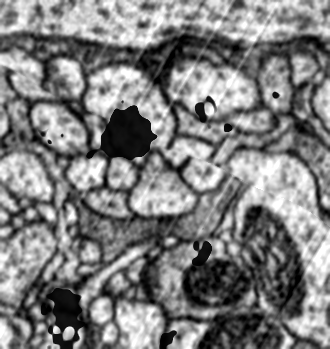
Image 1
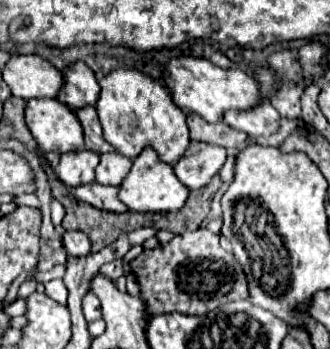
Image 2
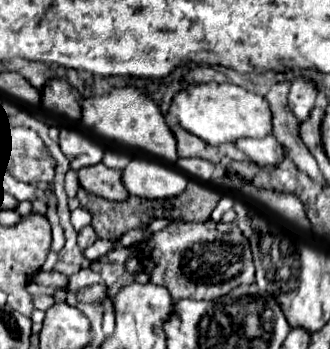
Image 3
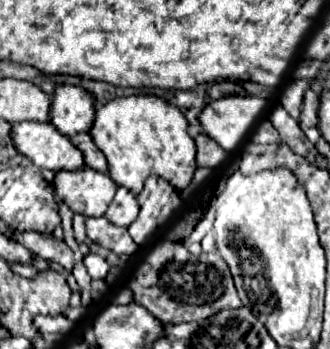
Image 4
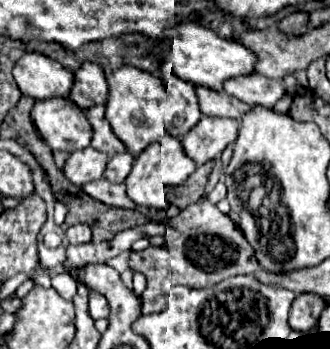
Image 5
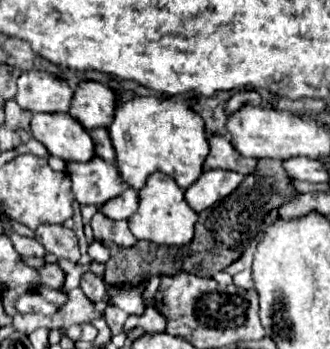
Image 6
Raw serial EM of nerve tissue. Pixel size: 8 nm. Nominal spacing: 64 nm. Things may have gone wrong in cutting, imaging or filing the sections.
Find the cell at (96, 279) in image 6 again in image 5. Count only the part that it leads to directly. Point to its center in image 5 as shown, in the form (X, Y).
(80, 234)

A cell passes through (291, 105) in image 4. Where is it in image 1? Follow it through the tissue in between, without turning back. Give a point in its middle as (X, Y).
(305, 67)

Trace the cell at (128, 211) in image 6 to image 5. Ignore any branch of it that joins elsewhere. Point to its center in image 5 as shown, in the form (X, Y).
(120, 166)

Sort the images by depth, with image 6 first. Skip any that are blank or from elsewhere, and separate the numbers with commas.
6, 4, 3, 1, 2, 5

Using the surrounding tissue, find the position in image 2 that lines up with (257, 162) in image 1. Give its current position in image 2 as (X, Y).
(267, 167)

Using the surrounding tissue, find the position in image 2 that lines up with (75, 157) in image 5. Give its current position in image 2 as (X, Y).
(70, 160)

